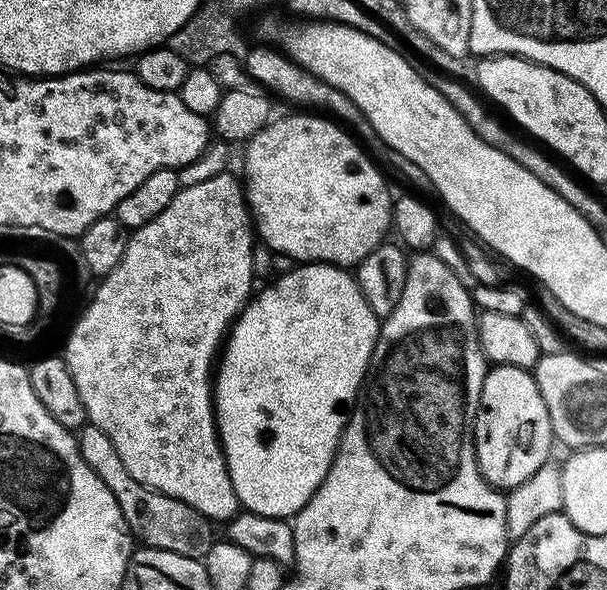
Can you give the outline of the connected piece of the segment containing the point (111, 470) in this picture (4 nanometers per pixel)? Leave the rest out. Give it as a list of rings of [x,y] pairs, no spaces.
[[[89,424],[81,427],[76,434],[80,456],[104,480],[108,492],[116,496],[116,504],[120,504],[120,512],[135,539],[139,538],[142,546],[160,548],[168,552],[176,552],[180,556],[188,556],[199,560],[205,559],[206,553],[212,548],[216,534],[211,519],[205,518],[199,510],[193,510],[188,504],[176,500],[171,494],[161,494],[158,490],[140,484],[124,468],[124,460],[116,452],[112,440],[100,432],[100,428]]]

